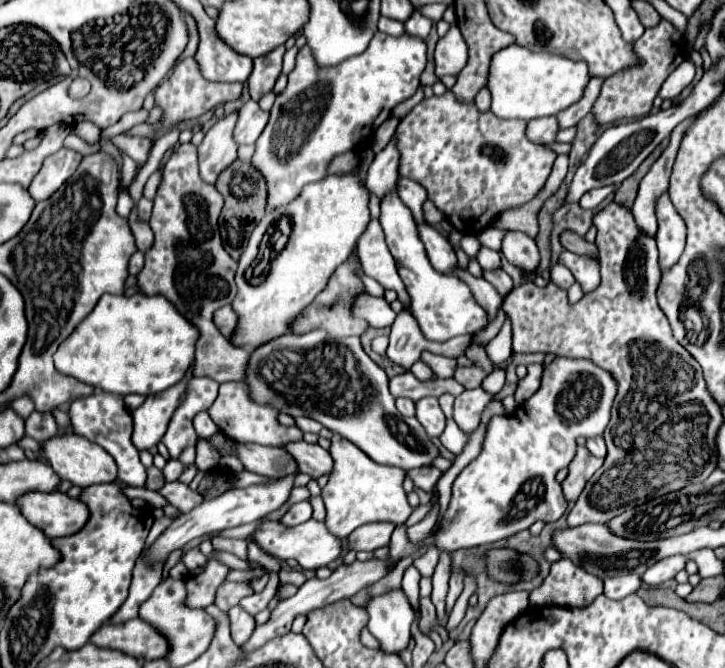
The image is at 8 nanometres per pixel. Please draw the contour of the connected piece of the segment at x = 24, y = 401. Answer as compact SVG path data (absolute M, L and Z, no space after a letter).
M24 394L24 396L20 396L20 398L14 400L12 408L14 408L22 418L28 418L28 416L34 412L34 402L30 400L30 396Z

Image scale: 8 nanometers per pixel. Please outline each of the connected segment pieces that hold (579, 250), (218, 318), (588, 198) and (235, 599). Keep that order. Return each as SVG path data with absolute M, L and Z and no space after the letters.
M564 230L560 234L560 244L576 254L596 254L596 246L588 244L582 236L578 236L574 230Z
M224 306L224 308L220 308L220 310L214 312L214 324L220 330L220 334L224 334L226 338L230 338L230 332L234 330L236 320L238 318L234 316L234 310L230 306Z
M604 186L604 188L594 188L588 194L584 194L579 201L579 204L584 209L595 209L608 194L616 192L616 186Z
M222 582L220 588L218 588L218 592L216 592L214 604L216 604L220 610L228 612L234 604L238 604L244 596L250 596L250 594L252 594L252 588L250 588L246 582L242 582L242 584Z

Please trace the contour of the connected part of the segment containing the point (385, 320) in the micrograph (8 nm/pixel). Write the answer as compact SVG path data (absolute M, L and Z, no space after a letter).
M364 294L356 300L356 316L362 316L368 320L372 328L384 328L390 326L396 318L394 310L384 298L374 298L370 294Z

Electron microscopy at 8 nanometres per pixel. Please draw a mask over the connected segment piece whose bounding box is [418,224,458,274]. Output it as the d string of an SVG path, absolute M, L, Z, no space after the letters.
M422 224L422 226L418 226L418 230L420 230L420 238L426 246L430 264L442 274L454 274L454 270L458 268L458 260L456 260L456 254L452 250L448 238L444 238L430 224Z

